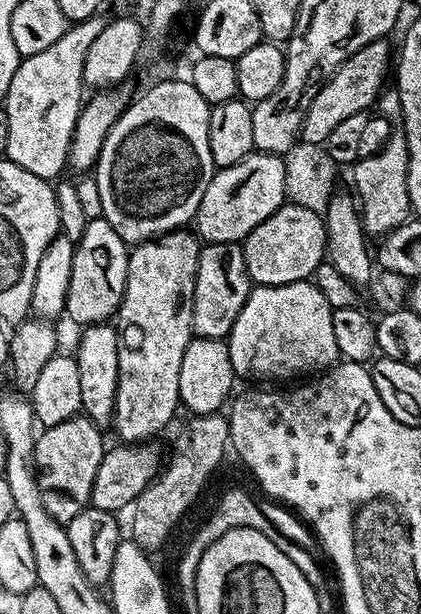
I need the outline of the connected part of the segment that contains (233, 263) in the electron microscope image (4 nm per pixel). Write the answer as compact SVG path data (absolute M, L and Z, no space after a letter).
M210 242L201 245L192 301L193 335L197 338L227 339L234 328L234 320L238 320L238 312L242 312L248 293L253 288L254 283L248 275L241 243Z

